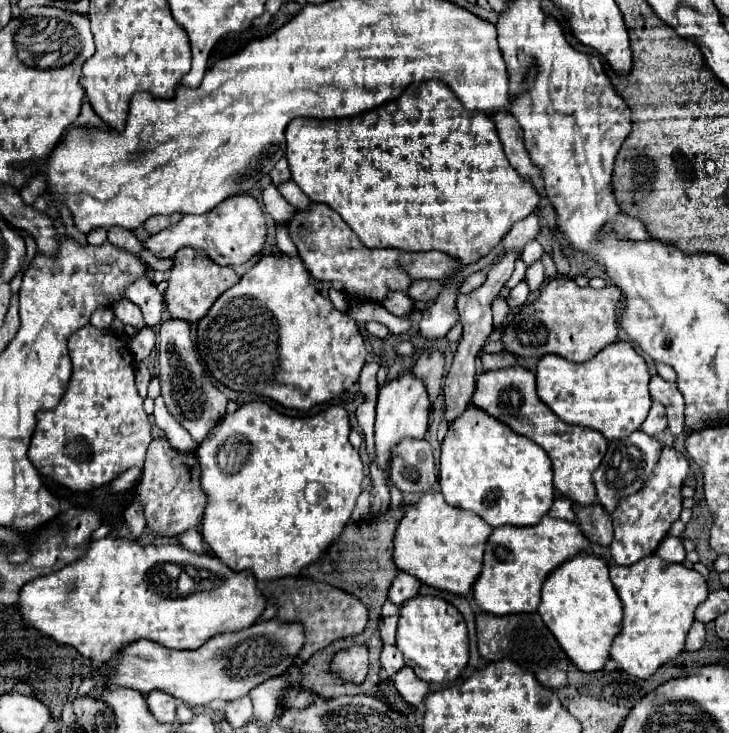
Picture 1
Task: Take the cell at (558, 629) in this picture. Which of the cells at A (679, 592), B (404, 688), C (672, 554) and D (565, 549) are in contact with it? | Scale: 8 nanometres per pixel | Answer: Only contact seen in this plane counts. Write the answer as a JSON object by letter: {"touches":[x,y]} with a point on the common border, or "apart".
{"A":{"touches":[622,610]},"B":"apart","C":"apart","D":{"touches":[563,563]}}

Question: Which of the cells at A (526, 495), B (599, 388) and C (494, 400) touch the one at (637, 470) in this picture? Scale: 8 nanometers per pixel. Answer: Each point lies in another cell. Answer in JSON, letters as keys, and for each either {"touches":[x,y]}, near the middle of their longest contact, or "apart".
{"A":"apart","B":{"touches":[624,437]},"C":{"touches":[596,468]}}

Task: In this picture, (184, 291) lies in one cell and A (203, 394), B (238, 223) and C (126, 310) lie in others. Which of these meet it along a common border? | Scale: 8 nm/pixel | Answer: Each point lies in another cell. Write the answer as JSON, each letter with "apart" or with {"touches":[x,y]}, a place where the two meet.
{"A":{"touches":[180,319]},"B":{"touches":[206,255]},"C":"apart"}

